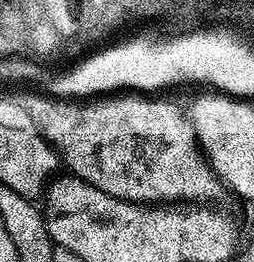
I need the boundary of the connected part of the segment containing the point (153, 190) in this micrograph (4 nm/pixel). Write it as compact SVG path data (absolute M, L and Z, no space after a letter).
M42 92L28 93L23 107L33 116L37 132L58 151L74 177L114 198L140 204L211 204L225 194L225 187L207 157L199 149L191 119L171 102L158 102L155 96L123 92L118 96L99 96L94 100L64 100Z

